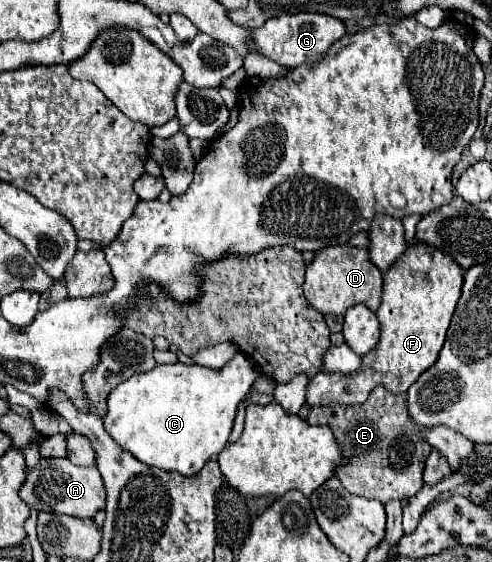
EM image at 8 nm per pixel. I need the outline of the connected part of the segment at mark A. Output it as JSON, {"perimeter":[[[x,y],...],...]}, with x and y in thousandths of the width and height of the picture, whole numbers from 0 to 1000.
{"perimeter":[[[81,817],[77,827],[53,842],[41,884],[73,909],[130,913],[159,923],[187,923],[215,899],[215,870],[199,835],[154,831],[138,817]]]}

